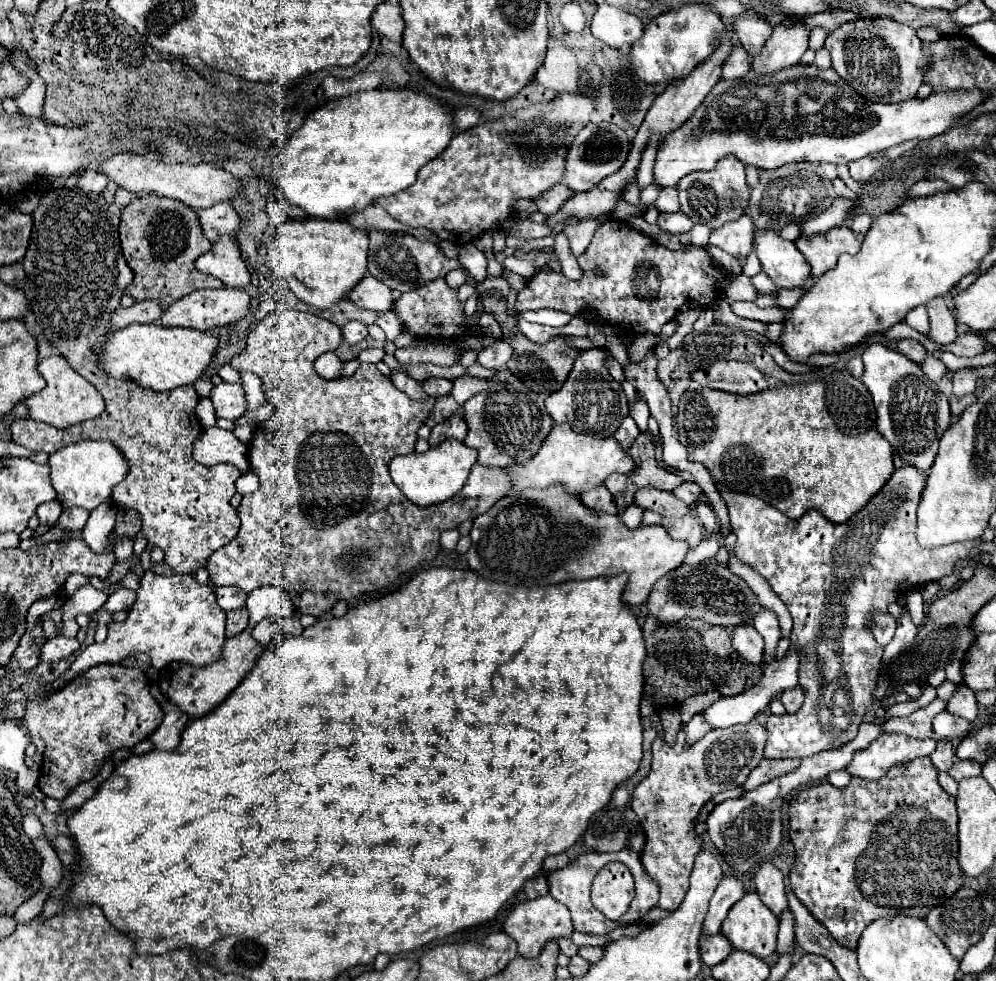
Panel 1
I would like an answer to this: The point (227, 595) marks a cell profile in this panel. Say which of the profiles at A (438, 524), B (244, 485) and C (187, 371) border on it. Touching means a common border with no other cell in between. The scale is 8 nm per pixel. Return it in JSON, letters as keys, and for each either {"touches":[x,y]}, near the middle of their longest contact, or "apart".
{"A":{"touches":[233,586]},"B":"apart","C":"apart"}

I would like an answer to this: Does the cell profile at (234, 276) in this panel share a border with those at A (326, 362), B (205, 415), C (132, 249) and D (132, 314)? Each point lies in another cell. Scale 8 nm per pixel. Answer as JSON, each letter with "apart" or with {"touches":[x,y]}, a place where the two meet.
{"A":"apart","B":"apart","C":{"touches":[207,273]},"D":"apart"}

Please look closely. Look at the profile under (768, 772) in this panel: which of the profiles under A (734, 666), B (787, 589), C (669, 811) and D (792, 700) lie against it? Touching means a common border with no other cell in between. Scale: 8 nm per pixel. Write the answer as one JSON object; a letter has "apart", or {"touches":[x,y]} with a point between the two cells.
{"A":"apart","B":{"touches":[782,758]},"C":{"touches":[750,772]},"D":"apart"}

